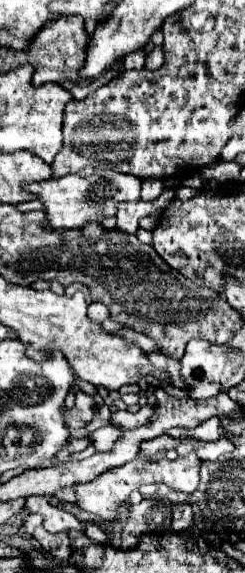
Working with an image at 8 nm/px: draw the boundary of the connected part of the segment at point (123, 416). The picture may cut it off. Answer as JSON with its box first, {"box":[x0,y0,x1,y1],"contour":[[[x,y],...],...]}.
{"box":[111,404,153,428],"contour":[[[147,404],[143,406],[137,414],[131,414],[127,410],[115,410],[111,414],[111,424],[115,426],[123,426],[123,428],[135,428],[135,426],[141,426],[141,424],[147,424],[147,414],[151,414],[153,408]]]}

